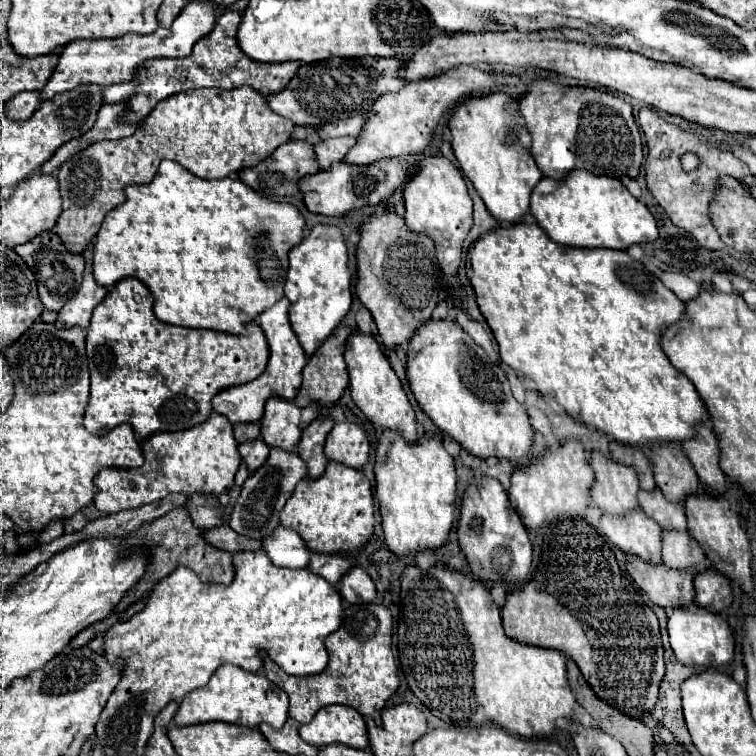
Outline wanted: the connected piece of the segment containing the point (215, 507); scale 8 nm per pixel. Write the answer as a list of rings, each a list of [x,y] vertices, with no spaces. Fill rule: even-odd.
[[[193,495],[183,507],[189,509],[189,515],[193,517],[193,525],[197,525],[199,529],[211,529],[221,525],[221,509],[215,495],[209,497]]]

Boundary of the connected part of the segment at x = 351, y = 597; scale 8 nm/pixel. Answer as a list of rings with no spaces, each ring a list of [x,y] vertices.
[[[349,569],[337,583],[337,591],[347,603],[371,603],[375,599],[375,585],[371,577],[359,569]]]

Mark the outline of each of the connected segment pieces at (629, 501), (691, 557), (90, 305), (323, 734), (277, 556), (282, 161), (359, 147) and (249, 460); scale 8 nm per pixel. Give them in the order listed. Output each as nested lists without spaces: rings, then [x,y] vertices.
[[[593,451],[591,467],[595,471],[591,497],[601,511],[619,515],[637,507],[639,479],[629,465],[621,465],[601,451]]]
[[[665,529],[661,541],[663,541],[663,563],[667,567],[671,569],[695,567],[697,573],[707,569],[703,549],[697,545],[697,541],[693,541],[693,537],[689,537],[687,531]]]
[[[87,275],[75,293],[71,301],[59,311],[59,317],[55,321],[57,329],[69,329],[69,327],[87,327],[93,309],[105,299],[107,289],[103,285],[97,285],[93,275]]]
[[[327,705],[321,707],[313,721],[299,727],[299,735],[317,747],[329,743],[343,743],[353,749],[367,749],[369,737],[363,717],[345,705]]]
[[[277,527],[269,537],[263,541],[263,551],[277,567],[289,567],[289,569],[303,569],[309,563],[311,551],[305,547],[301,537],[291,531]]]
[[[287,141],[287,143],[279,145],[277,151],[271,157],[267,157],[265,161],[261,161],[259,165],[249,167],[249,169],[243,169],[239,173],[239,179],[245,185],[249,185],[255,193],[261,193],[263,197],[269,197],[269,199],[273,199],[275,195],[277,197],[289,197],[289,195],[295,195],[299,191],[297,181],[301,177],[319,171],[317,161],[313,157],[315,157],[313,145],[309,145],[307,141]]]
[[[461,65],[457,69],[449,69],[449,73],[441,73],[437,77],[411,81],[401,91],[385,93],[373,103],[371,111],[367,113],[365,129],[359,133],[357,145],[353,145],[353,149],[345,155],[345,163],[371,165],[373,161],[379,161],[379,159],[423,153],[423,149],[431,141],[437,121],[443,117],[443,113],[451,111],[457,105],[461,95],[491,93],[491,91],[499,91],[507,85],[519,85],[519,83],[521,83],[519,77],[489,75],[471,65]]]
[[[255,439],[255,441],[239,445],[239,453],[243,461],[247,463],[247,469],[251,475],[265,463],[265,457],[269,457],[269,447],[263,443],[263,439]]]

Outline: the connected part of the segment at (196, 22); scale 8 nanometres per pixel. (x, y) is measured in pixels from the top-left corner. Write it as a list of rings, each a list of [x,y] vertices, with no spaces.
[[[189,1],[187,7],[181,11],[181,15],[173,21],[169,29],[159,27],[151,35],[127,35],[119,39],[81,39],[71,41],[63,47],[59,55],[59,63],[55,67],[55,73],[51,75],[49,83],[41,91],[41,101],[51,99],[57,93],[65,93],[71,89],[77,89],[79,85],[115,85],[121,81],[131,81],[137,75],[137,65],[141,65],[147,59],[157,57],[189,57],[193,45],[205,37],[213,25],[215,25],[215,5],[209,1]]]

